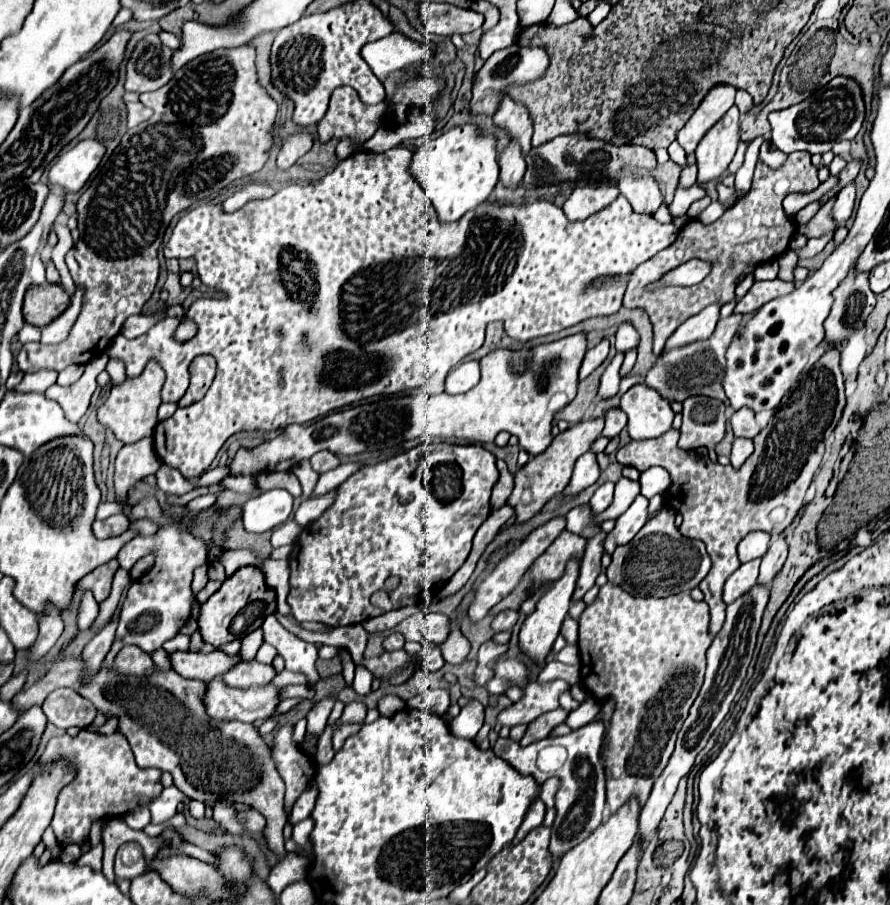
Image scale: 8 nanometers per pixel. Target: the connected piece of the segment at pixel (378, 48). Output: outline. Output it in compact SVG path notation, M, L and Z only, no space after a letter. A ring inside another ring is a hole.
M390 33L378 41L366 43L360 49L360 55L370 65L374 75L384 79L394 71L420 63L428 53L418 41L412 41L402 33Z

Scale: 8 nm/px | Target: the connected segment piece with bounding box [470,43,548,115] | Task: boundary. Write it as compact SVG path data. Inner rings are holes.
M516 43L504 51L496 51L496 55L492 55L484 67L476 73L476 83L474 83L474 95L470 101L472 107L472 115L478 113L486 113L486 115L494 115L500 99L506 95L506 85L512 83L530 83L532 79L538 79L544 73L544 67L548 67L548 55L544 51L544 47L518 47Z

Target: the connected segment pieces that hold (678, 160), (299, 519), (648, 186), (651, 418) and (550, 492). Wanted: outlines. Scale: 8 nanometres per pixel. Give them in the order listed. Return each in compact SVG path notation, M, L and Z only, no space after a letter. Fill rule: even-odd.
M676 141L668 147L668 155L670 155L670 159L672 159L676 165L680 165L680 167L686 165L686 151L684 151Z
M330 491L330 493L322 495L322 497L302 501L302 505L294 511L294 521L296 521L300 527L304 527L304 525L312 523L314 519L318 519L318 517L320 517L320 513L324 513L324 511L328 509L328 505L332 503L334 495L336 495L336 491Z
M620 175L618 177L618 189L624 193L636 213L656 213L656 209L662 205L664 197L658 189L658 183L652 175Z
M634 385L622 395L622 411L628 415L628 431L632 439L652 439L670 431L674 411L656 391Z
M590 419L590 421L582 421L574 427L570 427L568 431L560 433L554 437L552 445L548 447L548 451L544 451L544 455L538 455L536 459L530 459L522 469L518 469L516 473L516 485L514 485L514 491L512 495L508 497L506 505L514 507L514 513L516 513L516 523L522 525L526 521L530 521L534 515L538 515L542 511L542 507L556 495L560 495L564 491L564 487L568 485L568 479L572 477L572 467L576 463L576 459L580 455L584 455L590 445L596 441L598 433L602 431L604 427L604 419ZM522 489L530 489L532 491L532 501L530 503L522 503L520 497L522 497Z

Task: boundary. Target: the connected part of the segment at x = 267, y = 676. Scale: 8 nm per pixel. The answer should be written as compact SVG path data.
M256 659L241 661L234 665L224 681L232 687L250 687L250 685L268 685L274 679L276 671L272 665L262 665Z

